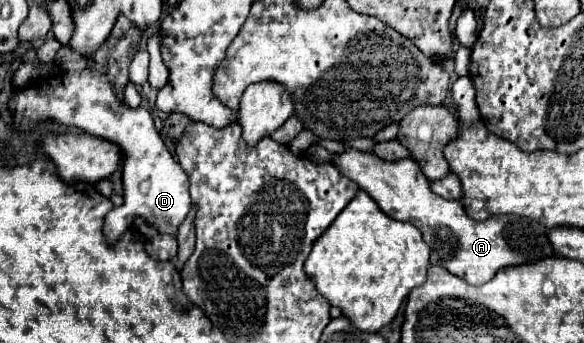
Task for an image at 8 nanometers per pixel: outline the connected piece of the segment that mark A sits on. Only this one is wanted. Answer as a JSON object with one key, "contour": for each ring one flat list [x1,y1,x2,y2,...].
{"contour":[[348,147,344,153,336,155,332,163,344,177,352,179,362,191,366,191,386,215,396,221,412,223,422,231,424,241,430,247,432,265,448,269,470,285,484,285,496,275,496,271,504,267,532,263,536,259,554,255,544,225,514,215,498,215,486,221,470,219,460,201,448,201,432,193,430,181,426,179,418,163,412,161,412,157,386,161,374,157,374,153,364,153]]}

